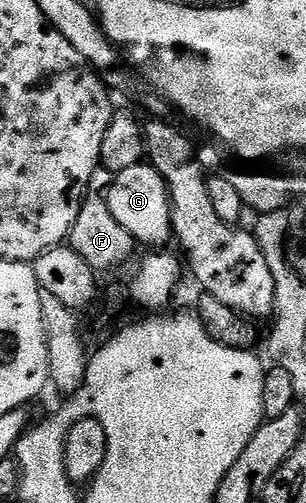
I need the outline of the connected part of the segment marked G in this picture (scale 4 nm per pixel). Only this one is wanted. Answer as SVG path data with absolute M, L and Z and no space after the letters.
M142 161L131 165L131 169L116 172L108 196L111 217L115 217L115 221L119 221L119 225L123 225L123 229L127 229L142 248L161 249L168 239L174 238L169 190L163 177L159 177L157 170L148 162Z

